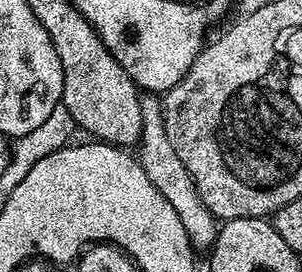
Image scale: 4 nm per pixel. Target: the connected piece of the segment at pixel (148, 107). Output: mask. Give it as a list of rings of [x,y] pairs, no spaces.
[[[146,93],[142,98],[142,137],[136,147],[138,164],[148,173],[148,181],[164,193],[164,201],[176,209],[180,221],[184,221],[184,233],[188,233],[188,241],[194,246],[195,252],[206,253],[213,248],[218,236],[219,220],[204,205],[204,201],[198,192],[198,186],[192,181],[188,169],[184,169],[184,161],[176,157],[176,149],[172,149],[172,141],[168,141],[168,133],[164,129],[164,117],[162,116],[162,103],[159,96],[154,93]]]

